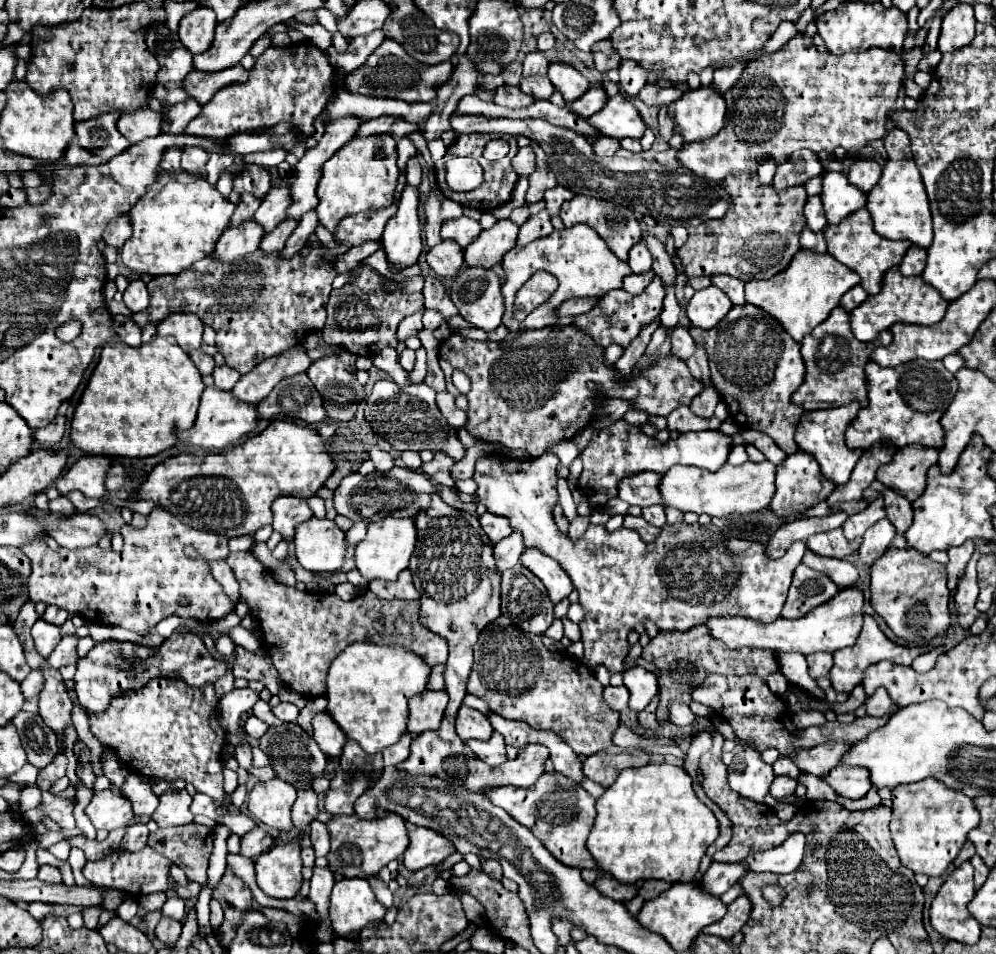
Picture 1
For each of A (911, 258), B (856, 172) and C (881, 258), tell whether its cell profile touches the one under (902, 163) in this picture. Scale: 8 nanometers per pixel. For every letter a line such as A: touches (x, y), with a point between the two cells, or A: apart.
A: touches (920, 246)
B: touches (878, 179)
C: touches (880, 234)

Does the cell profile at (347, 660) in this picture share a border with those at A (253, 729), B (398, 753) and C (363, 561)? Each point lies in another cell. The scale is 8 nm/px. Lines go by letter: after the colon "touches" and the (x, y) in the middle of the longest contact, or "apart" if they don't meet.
A: apart
B: touches (395, 742)
C: apart

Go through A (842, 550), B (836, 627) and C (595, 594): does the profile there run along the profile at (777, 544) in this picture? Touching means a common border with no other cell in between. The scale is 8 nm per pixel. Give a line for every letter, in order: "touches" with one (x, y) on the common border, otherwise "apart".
A: touches (823, 531)
B: apart
C: touches (783, 552)

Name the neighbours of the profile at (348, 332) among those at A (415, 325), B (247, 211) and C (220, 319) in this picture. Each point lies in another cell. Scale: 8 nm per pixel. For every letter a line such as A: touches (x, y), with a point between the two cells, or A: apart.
A: touches (402, 320)
B: apart
C: touches (325, 310)

